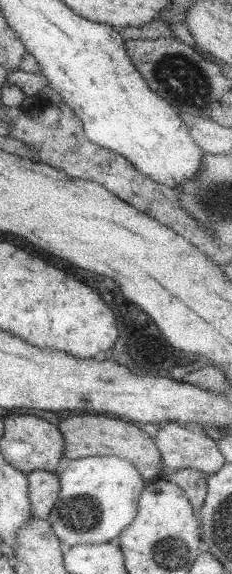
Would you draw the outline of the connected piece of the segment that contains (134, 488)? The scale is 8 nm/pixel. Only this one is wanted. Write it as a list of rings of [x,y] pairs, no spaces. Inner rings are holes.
[[[92,456],[69,460],[68,468],[59,475],[61,490],[55,505],[48,515],[55,536],[63,543],[64,548],[82,543],[107,543],[123,532],[137,515],[138,501],[146,484],[139,471],[130,462],[116,456]]]

